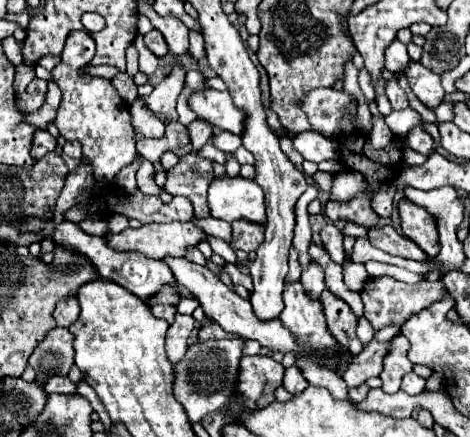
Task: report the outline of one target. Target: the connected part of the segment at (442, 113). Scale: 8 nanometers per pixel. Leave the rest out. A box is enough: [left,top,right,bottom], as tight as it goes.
[434,101,454,123]

